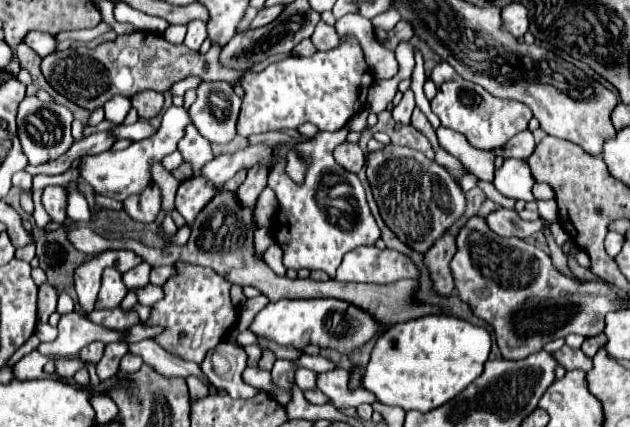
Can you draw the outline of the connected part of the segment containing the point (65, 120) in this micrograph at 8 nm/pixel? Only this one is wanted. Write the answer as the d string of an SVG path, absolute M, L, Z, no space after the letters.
M25 96L17 108L17 130L29 164L43 164L65 154L75 142L71 136L71 122L73 116L69 108L55 102L41 102L37 96Z

